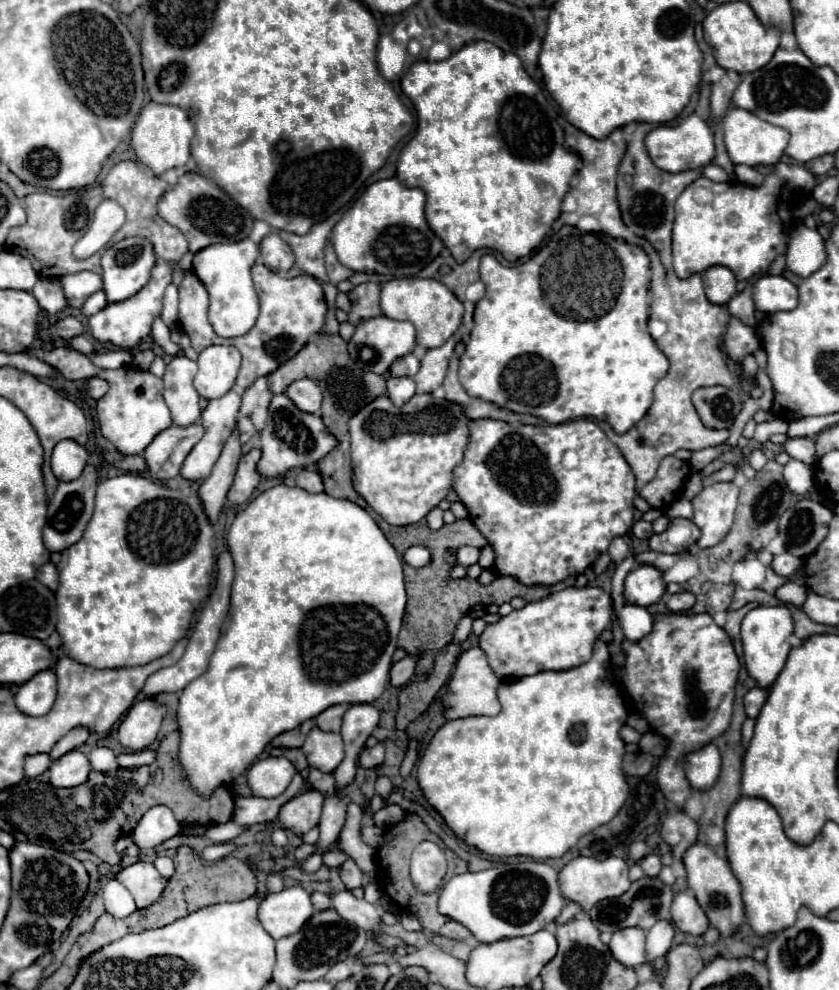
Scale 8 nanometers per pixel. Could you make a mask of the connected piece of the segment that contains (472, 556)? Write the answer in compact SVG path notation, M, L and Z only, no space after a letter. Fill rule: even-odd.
M460 547L454 551L456 565L462 565L462 567L474 565L478 561L478 555L480 555L480 549L476 549L476 547Z

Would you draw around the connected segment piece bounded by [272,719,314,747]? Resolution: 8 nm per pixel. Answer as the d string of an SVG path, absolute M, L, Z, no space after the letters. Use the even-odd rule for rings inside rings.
M304 721L300 727L292 729L292 731L286 731L286 733L280 733L278 737L274 737L272 745L274 747L302 747L306 735L310 733L310 729L314 727L314 721Z

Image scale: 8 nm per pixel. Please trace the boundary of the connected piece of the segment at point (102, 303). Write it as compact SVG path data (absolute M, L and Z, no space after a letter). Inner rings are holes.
M98 291L98 293L94 293L94 295L90 295L90 297L86 299L86 303L82 305L82 315L96 313L96 311L104 309L106 305L108 305L108 301L106 301L106 293L104 293L104 291Z

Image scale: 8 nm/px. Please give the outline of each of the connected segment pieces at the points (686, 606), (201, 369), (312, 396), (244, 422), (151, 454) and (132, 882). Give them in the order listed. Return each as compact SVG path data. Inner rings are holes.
M688 591L664 597L664 603L666 603L668 611L672 611L672 613L686 613L686 611L690 611L694 607L694 601L696 601L694 595L688 593Z
M212 345L198 357L198 373L194 387L200 397L212 401L228 393L240 369L240 353L236 347Z
M312 379L294 381L294 383L286 389L286 395L294 401L294 405L296 405L300 411L314 413L314 415L320 413L322 391L320 391L320 387L318 387L316 381L312 381Z
M238 419L236 429L240 431L240 443L246 443L246 441L256 433L256 427L252 425L250 419Z
M194 423L190 427L178 427L178 425L172 425L168 429L164 429L162 433L158 433L158 437L154 437L154 441L144 449L144 459L148 463L148 469L150 473L156 477L160 473L160 469L164 467L164 463L168 461L168 457L172 455L174 447L178 445L178 441L186 439L186 437L194 437L200 439L200 431L204 433L204 429L198 427L200 423Z
M144 861L124 867L116 875L116 879L132 893L138 909L146 909L156 901L160 901L162 891L168 883L166 877L162 877L152 863L144 863Z

